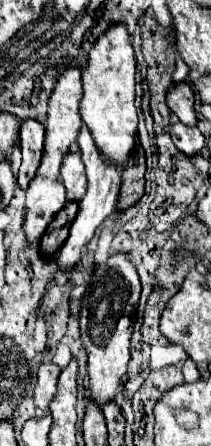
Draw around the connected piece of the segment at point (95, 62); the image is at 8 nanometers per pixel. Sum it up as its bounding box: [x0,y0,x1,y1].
[79,24,137,162]

